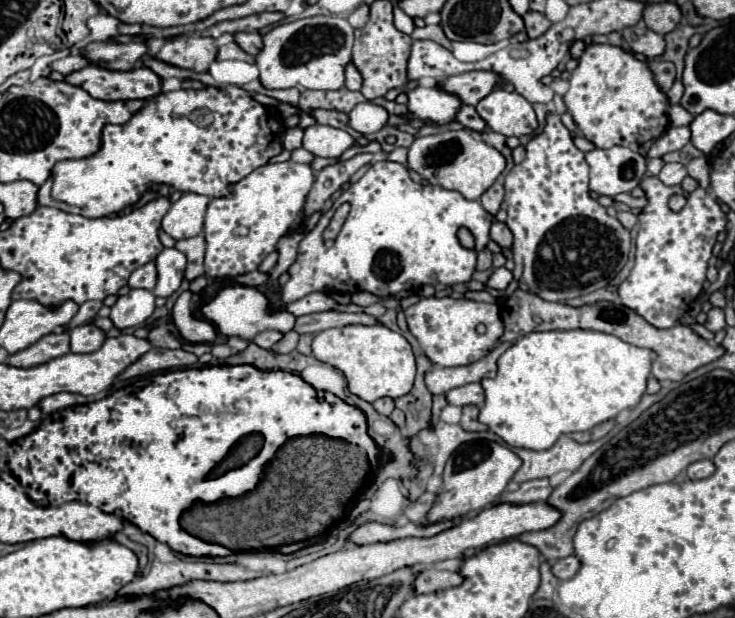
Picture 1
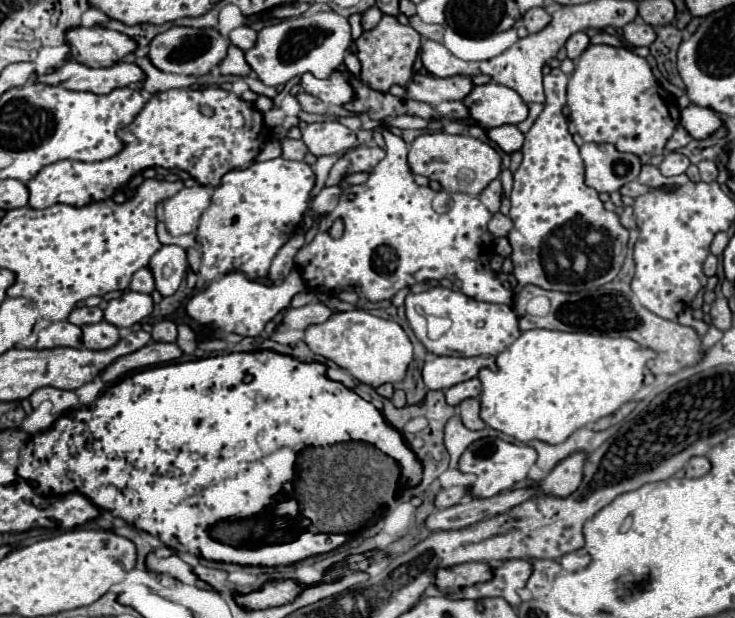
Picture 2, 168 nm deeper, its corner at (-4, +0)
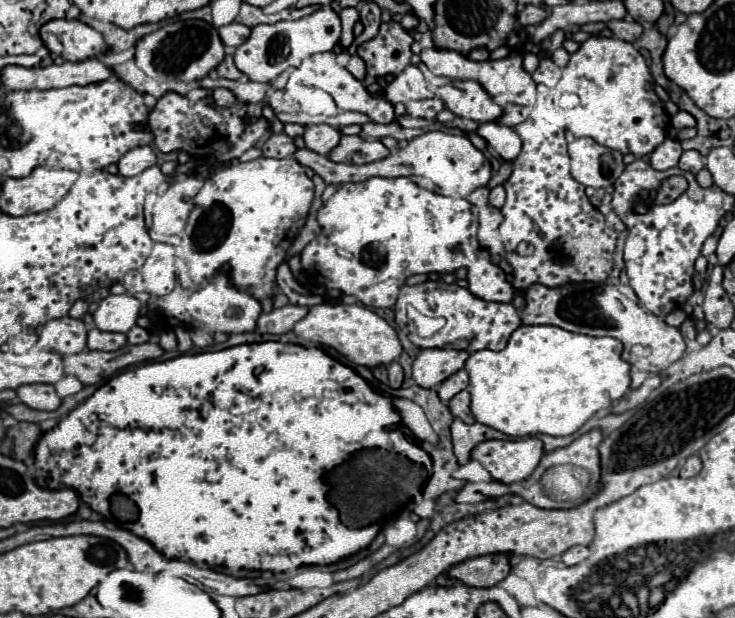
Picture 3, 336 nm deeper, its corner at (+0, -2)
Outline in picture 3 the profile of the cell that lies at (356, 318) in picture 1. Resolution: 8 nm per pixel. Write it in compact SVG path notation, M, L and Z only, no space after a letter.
M286 305L282 309L272 309L270 313L262 313L258 319L258 331L260 333L272 333L272 335L282 335L292 331L294 323L298 319L306 317L308 307L296 307L296 305Z

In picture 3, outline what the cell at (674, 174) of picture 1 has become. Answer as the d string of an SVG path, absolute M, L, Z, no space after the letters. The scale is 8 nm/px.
M668 137L662 145L656 147L656 151L650 155L650 165L656 171L666 171L678 165L678 159L682 157L682 147L676 139Z

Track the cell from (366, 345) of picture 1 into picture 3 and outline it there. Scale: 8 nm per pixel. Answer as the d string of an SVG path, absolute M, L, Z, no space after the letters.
M314 305L310 307L308 315L294 325L294 333L316 345L330 347L354 365L362 365L368 369L374 369L378 365L390 365L402 355L398 333L382 317L362 305Z

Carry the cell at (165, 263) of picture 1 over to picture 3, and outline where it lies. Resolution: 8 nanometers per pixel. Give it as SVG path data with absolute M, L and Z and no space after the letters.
M156 243L150 257L142 267L146 291L150 295L162 297L168 295L176 285L176 267L174 267L174 247L166 243Z

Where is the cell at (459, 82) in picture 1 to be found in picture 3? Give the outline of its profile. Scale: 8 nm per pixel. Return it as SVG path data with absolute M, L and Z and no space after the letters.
M408 65L400 75L396 75L386 87L386 99L396 103L406 103L410 99L430 99L434 93L428 87L428 81L422 77L422 71L414 65Z

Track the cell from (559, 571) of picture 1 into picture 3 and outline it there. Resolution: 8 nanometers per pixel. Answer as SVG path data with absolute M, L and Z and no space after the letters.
M578 545L578 547L568 549L568 551L562 555L562 563L564 563L564 565L568 565L568 567L570 567L570 565L578 565L578 563L582 563L588 555L590 555L588 547Z

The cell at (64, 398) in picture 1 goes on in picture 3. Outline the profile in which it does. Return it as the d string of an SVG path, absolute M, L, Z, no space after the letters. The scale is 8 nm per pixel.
M22 385L16 389L18 399L36 411L56 411L62 399L56 395L54 385Z

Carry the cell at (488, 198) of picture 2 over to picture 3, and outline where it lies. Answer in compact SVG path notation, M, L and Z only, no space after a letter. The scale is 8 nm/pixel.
M478 187L474 193L470 193L466 199L472 203L472 205L476 205L476 207L486 207L488 205L488 193L490 193L490 189L488 187Z

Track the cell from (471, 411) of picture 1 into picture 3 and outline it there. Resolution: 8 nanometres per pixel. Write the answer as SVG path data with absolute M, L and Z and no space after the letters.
M460 391L458 395L454 395L454 399L450 399L448 407L450 407L450 411L452 411L454 417L462 419L468 425L474 423L474 417L470 413L470 393L468 391Z

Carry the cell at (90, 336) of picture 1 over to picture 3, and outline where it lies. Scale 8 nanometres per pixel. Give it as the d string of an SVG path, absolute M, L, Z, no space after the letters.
M100 329L88 331L88 349L90 351L116 351L126 345L126 335L122 333L106 333Z

